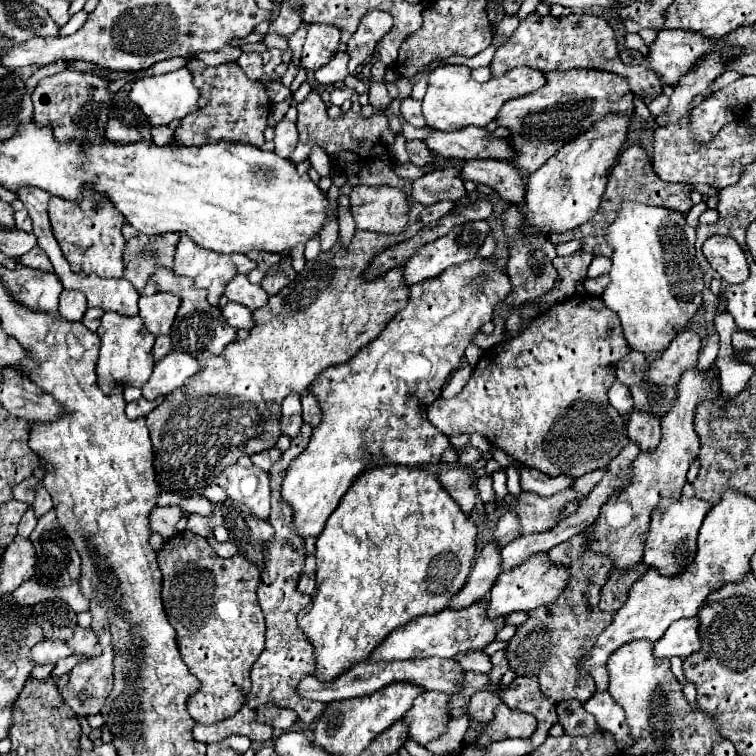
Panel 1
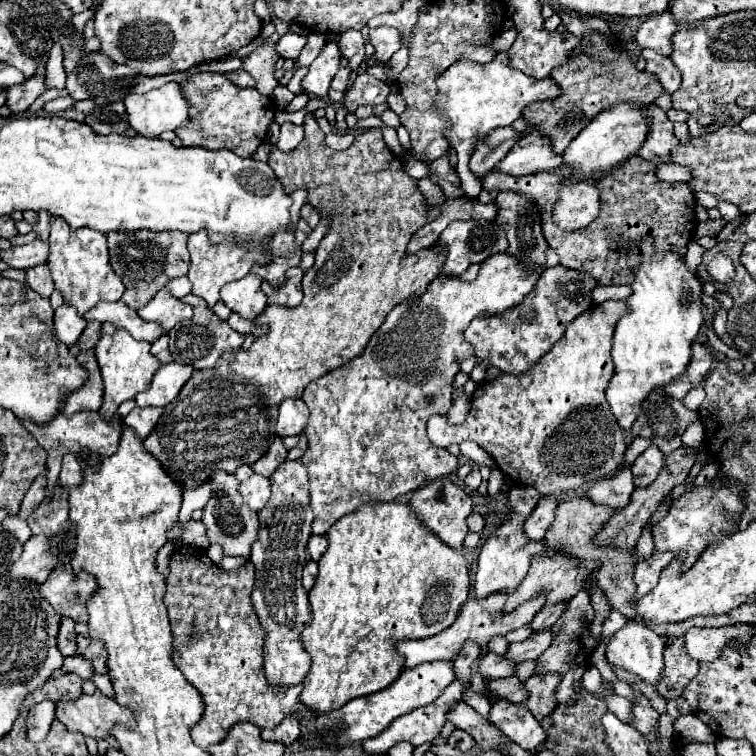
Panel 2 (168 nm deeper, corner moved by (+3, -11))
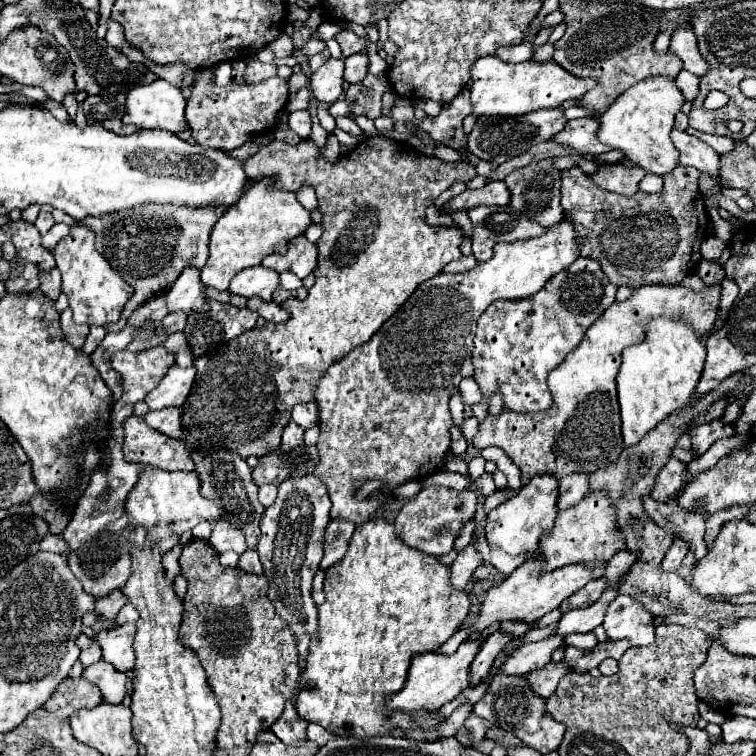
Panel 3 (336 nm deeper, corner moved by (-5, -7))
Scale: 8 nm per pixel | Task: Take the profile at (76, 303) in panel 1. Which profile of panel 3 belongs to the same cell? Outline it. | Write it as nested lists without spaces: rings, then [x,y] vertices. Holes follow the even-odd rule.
[[[65,309],[65,311],[61,313],[61,329],[63,329],[63,333],[65,333],[65,339],[67,339],[73,347],[77,347],[77,349],[83,347],[87,335],[89,335],[89,327],[87,327],[87,325],[77,325],[77,323],[73,321],[71,309]]]

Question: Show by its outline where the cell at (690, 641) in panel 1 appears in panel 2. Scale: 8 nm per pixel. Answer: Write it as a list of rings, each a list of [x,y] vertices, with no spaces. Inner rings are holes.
[[[745,623],[719,627],[719,629],[691,627],[683,635],[683,649],[695,661],[713,661],[713,659],[717,659],[721,647],[725,643],[741,641],[745,645],[745,639],[749,639],[749,635],[753,635],[753,629],[749,625],[745,625]]]

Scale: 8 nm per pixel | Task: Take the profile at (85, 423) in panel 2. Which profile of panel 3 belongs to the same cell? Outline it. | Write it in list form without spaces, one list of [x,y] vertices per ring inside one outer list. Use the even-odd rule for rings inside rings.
[[[129,417],[125,421],[123,453],[127,461],[149,463],[165,471],[195,471],[191,451],[185,443],[171,439],[145,423],[143,417]]]

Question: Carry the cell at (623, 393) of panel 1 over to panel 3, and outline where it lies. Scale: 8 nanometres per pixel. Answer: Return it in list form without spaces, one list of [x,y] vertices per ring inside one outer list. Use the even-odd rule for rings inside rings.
[[[655,317],[649,321],[649,333],[643,345],[631,345],[623,351],[623,363],[617,375],[617,393],[621,405],[621,431],[627,447],[637,445],[651,427],[657,427],[673,411],[685,407],[697,387],[705,363],[705,347],[697,341],[685,321]]]

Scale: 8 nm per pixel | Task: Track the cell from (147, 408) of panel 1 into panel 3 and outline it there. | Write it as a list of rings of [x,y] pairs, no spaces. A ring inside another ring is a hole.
[[[169,407],[169,409],[161,409],[161,411],[149,411],[145,415],[147,425],[151,425],[153,429],[173,437],[173,439],[185,439],[185,429],[181,425],[181,409],[177,407]]]

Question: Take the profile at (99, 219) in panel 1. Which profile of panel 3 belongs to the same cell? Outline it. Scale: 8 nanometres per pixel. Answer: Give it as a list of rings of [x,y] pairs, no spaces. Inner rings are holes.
[[[77,223],[71,225],[71,235],[55,247],[53,255],[63,279],[61,291],[69,299],[69,307],[73,311],[75,323],[101,325],[101,327],[117,323],[127,299],[133,295],[133,287],[129,287],[121,279],[121,275],[117,275],[117,271],[113,271],[109,263],[97,253],[93,231]]]

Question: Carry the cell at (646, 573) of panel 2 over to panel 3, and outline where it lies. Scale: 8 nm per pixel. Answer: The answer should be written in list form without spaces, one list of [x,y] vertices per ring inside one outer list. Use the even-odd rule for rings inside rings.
[[[677,537],[677,541],[673,543],[673,547],[669,549],[669,553],[665,555],[665,559],[661,563],[663,571],[677,571],[687,553],[689,553],[689,543],[685,543],[683,539]]]

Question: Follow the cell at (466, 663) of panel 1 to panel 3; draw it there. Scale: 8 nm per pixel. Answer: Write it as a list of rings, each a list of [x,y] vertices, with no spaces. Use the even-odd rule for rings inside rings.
[[[553,635],[537,643],[525,643],[511,657],[507,657],[501,671],[509,675],[527,675],[529,671],[545,667],[551,661],[551,653],[563,645],[565,645],[565,637],[561,635]]]

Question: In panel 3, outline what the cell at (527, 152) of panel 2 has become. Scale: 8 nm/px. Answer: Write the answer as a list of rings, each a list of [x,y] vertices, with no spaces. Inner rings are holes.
[[[587,117],[587,119],[573,119],[567,123],[567,127],[555,137],[557,143],[565,143],[577,151],[583,153],[607,153],[613,147],[605,147],[599,139],[597,139],[597,127],[599,127],[599,119],[597,117]]]

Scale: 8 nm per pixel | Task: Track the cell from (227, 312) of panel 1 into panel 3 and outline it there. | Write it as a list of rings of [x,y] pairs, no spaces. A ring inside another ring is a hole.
[[[251,297],[251,299],[247,301],[247,307],[249,307],[251,311],[257,311],[261,317],[265,317],[267,321],[273,321],[273,323],[283,323],[283,321],[289,319],[289,313],[287,313],[281,305],[273,303],[273,301],[265,303],[263,299]]]

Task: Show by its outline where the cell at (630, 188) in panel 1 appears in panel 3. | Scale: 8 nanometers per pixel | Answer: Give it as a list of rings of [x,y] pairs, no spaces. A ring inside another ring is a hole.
[[[679,165],[673,173],[665,175],[663,181],[665,181],[663,191],[657,195],[639,191],[633,197],[625,197],[603,191],[577,167],[563,171],[561,205],[565,217],[573,221],[577,235],[581,235],[579,253],[581,257],[597,261],[603,273],[617,287],[629,285],[637,289],[645,283],[681,283],[687,275],[691,275],[697,269],[697,263],[701,261],[699,245],[707,237],[709,215],[705,209],[705,197],[699,191],[699,171],[695,171],[695,167]]]

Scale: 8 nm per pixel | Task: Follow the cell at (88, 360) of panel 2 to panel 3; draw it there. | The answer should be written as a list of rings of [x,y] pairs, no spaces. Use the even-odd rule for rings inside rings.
[[[145,203],[145,207],[115,211],[113,215],[101,215],[101,219],[81,221],[81,225],[93,229],[97,251],[101,251],[111,267],[117,269],[135,289],[119,323],[107,327],[107,331],[121,331],[133,309],[155,295],[167,293],[185,267],[201,269],[205,265],[209,257],[209,235],[219,219],[215,209],[221,207],[171,207],[161,203]]]

